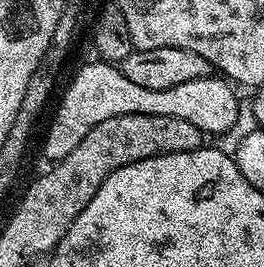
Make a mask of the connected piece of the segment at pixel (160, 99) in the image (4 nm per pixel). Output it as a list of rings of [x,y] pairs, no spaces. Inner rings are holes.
[[[93,61],[82,67],[74,75],[74,80],[66,87],[58,108],[54,111],[54,120],[46,131],[46,140],[42,143],[42,151],[57,161],[68,157],[84,137],[100,121],[108,121],[121,115],[163,115],[164,117],[180,117],[180,121],[192,121],[196,129],[207,136],[221,136],[230,130],[238,119],[238,104],[235,84],[213,74],[196,81],[184,81],[184,85],[176,85],[176,89],[140,89],[117,66]]]

